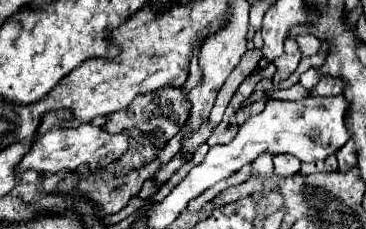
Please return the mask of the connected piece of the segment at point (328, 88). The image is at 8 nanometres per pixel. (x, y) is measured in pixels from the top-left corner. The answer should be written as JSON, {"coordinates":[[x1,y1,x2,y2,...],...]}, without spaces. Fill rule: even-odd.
{"coordinates":[[321,76,319,84,315,88,311,88,311,96,333,96,333,94,341,94,341,86,343,82,335,76]]}

